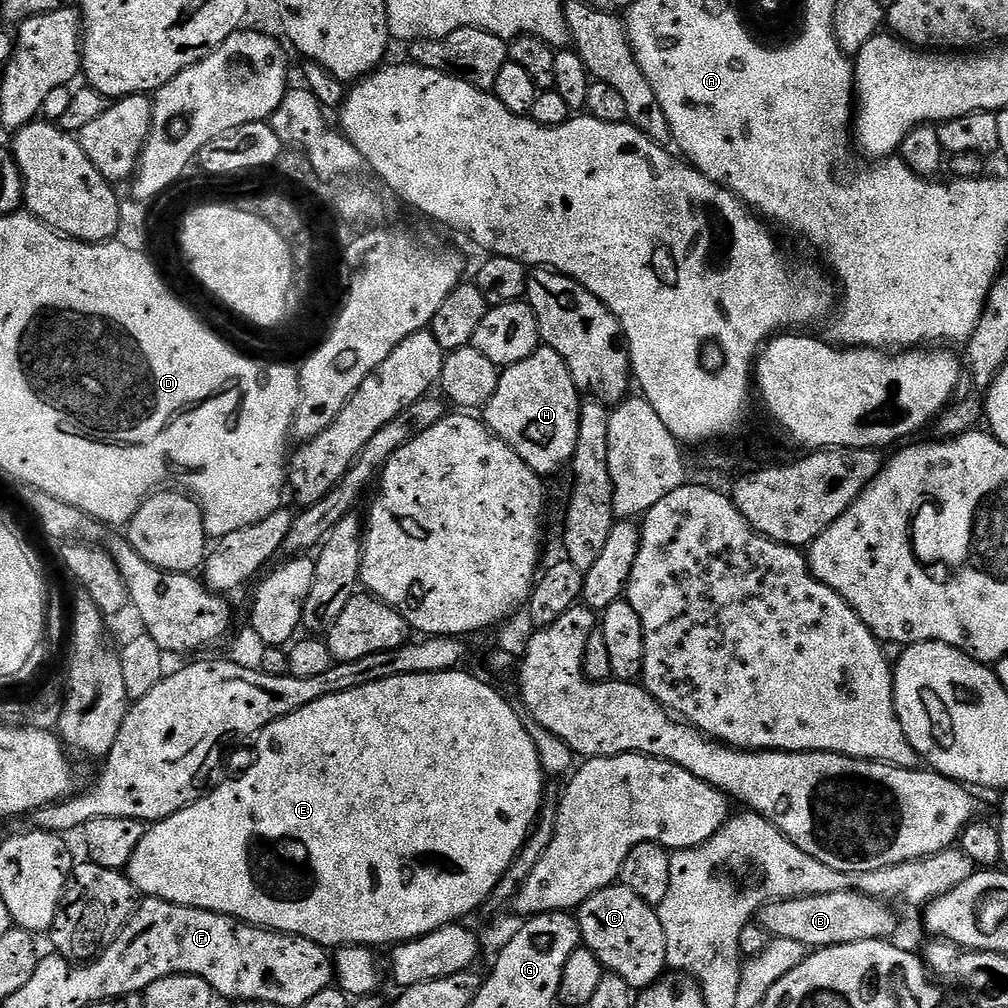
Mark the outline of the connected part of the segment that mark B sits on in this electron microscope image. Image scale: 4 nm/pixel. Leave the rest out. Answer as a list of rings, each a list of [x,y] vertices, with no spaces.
[[[831,892],[817,896],[795,896],[789,900],[772,900],[758,911],[760,929],[769,937],[789,939],[803,944],[805,949],[835,948],[841,944],[853,944],[859,940],[888,940],[896,932],[896,916],[883,900],[863,896],[860,892]]]

